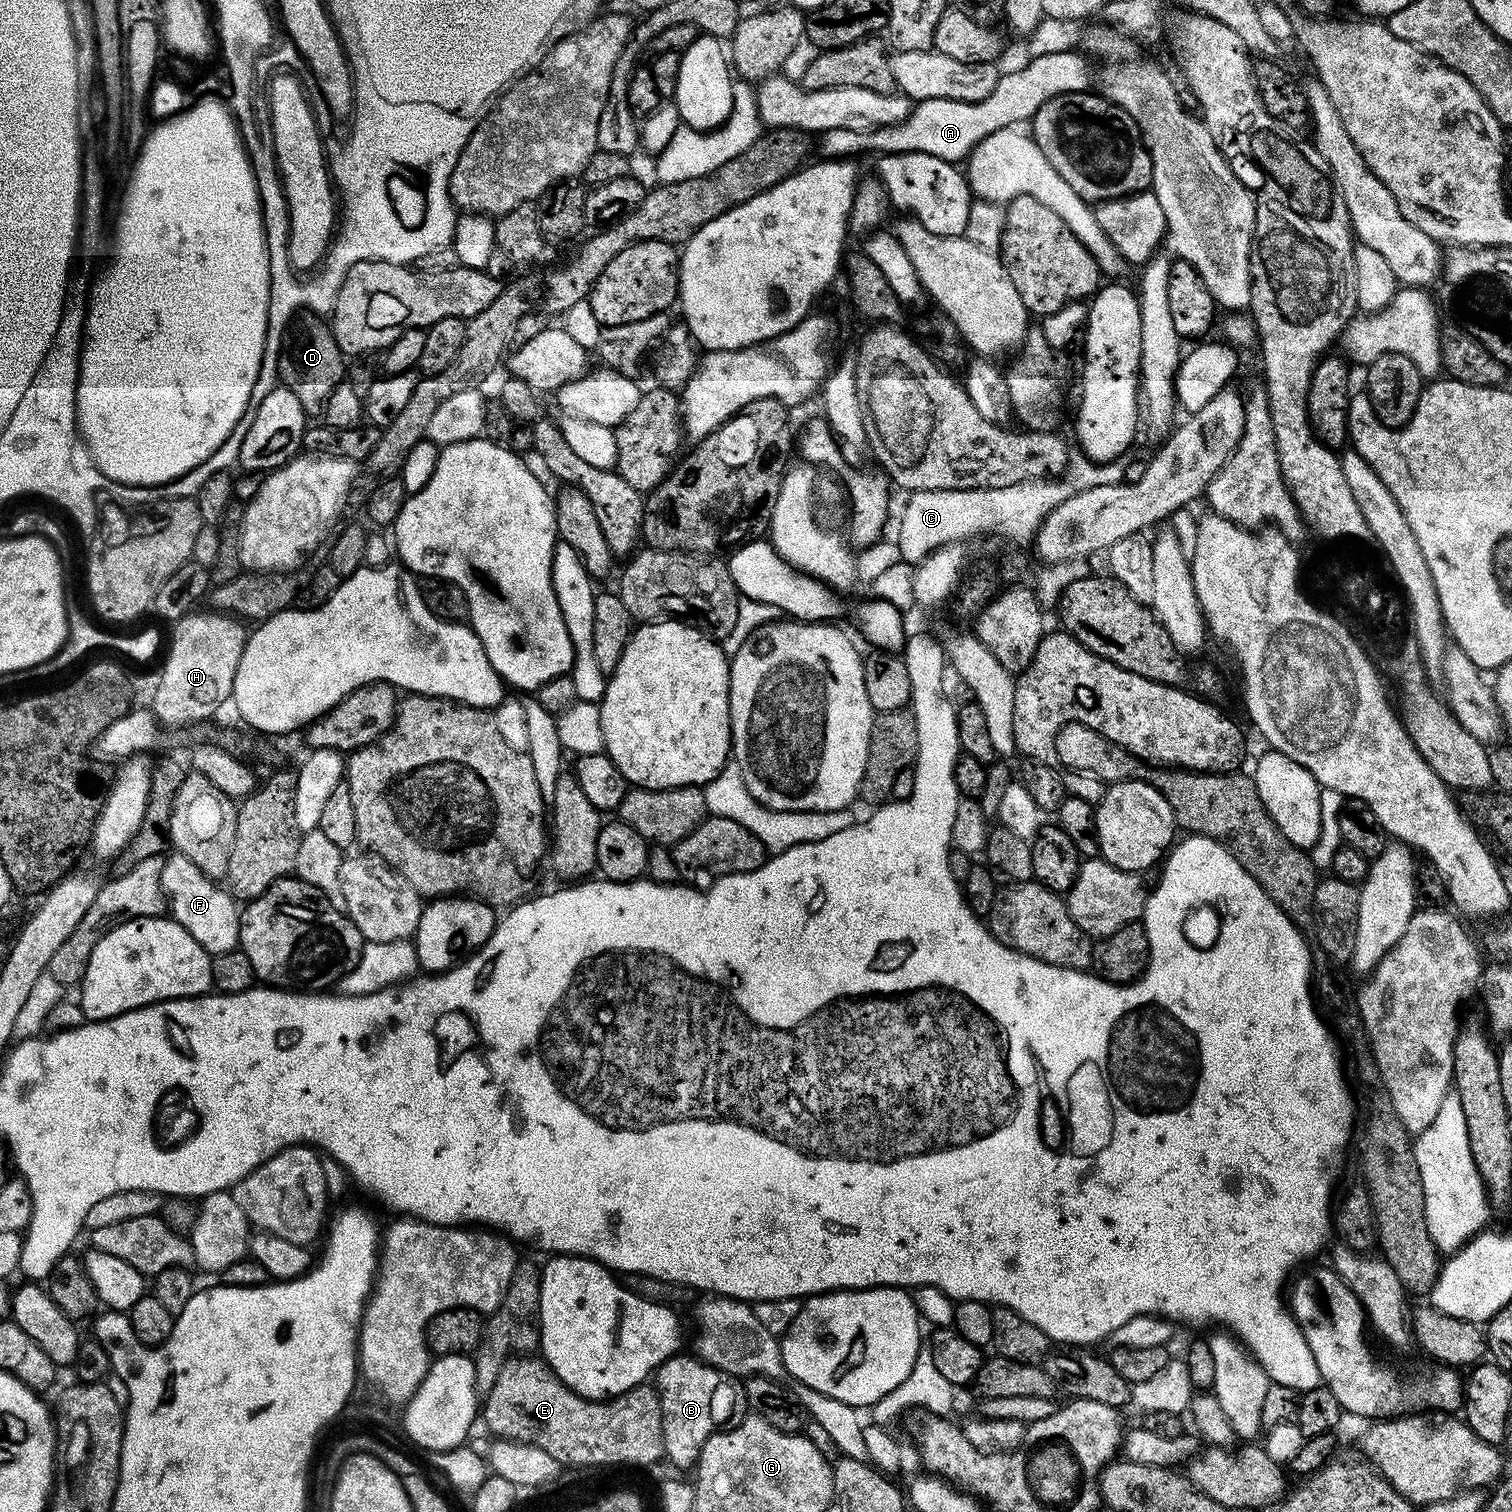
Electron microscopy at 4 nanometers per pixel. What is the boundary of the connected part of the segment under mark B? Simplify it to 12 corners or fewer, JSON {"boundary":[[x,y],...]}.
{"boundary":[[695,1355],[656,1369],[664,1456],[691,1469],[742,1392]]}

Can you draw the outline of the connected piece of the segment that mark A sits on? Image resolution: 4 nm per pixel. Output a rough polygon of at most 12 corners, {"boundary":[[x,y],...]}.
{"boundary":[[1087,55],[1005,71],[978,102],[921,100],[900,124],[830,130],[833,160],[925,152],[964,162],[1050,98],[1089,91]]}

